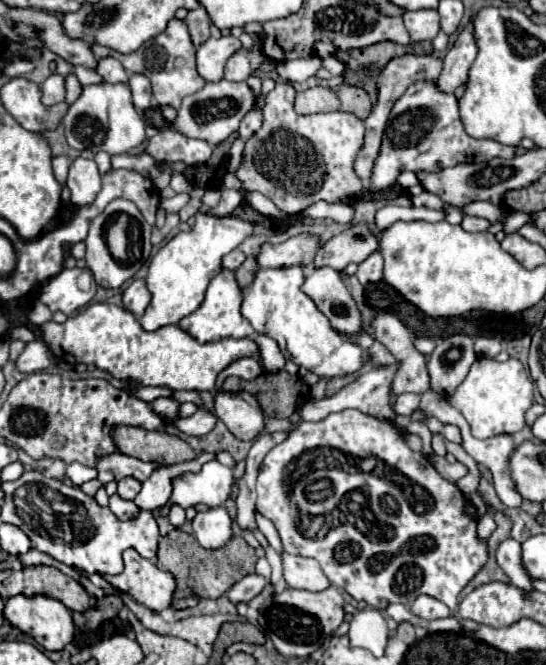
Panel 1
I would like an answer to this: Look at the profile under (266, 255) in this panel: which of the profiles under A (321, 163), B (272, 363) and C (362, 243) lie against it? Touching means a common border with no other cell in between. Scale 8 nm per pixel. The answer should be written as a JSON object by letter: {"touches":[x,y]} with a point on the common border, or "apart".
{"A":"apart","B":"apart","C":{"touches":[313,256]}}

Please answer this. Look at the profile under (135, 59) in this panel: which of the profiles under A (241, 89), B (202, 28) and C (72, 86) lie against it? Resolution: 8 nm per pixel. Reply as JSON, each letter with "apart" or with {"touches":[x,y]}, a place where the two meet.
{"A":{"touches":[190,94]},"B":{"touches":[189,34]},"C":"apart"}

